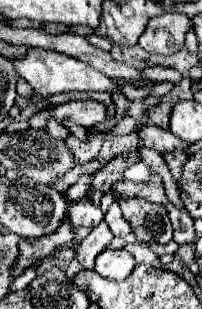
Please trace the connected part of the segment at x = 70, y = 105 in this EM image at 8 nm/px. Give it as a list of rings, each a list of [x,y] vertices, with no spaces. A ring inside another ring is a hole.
[[[76,100],[76,102],[66,102],[60,106],[38,110],[36,114],[32,114],[28,118],[32,128],[46,128],[46,124],[50,120],[56,120],[56,122],[72,120],[76,124],[92,128],[94,124],[106,120],[106,106],[100,102],[94,102],[94,100],[84,100],[84,102]]]

